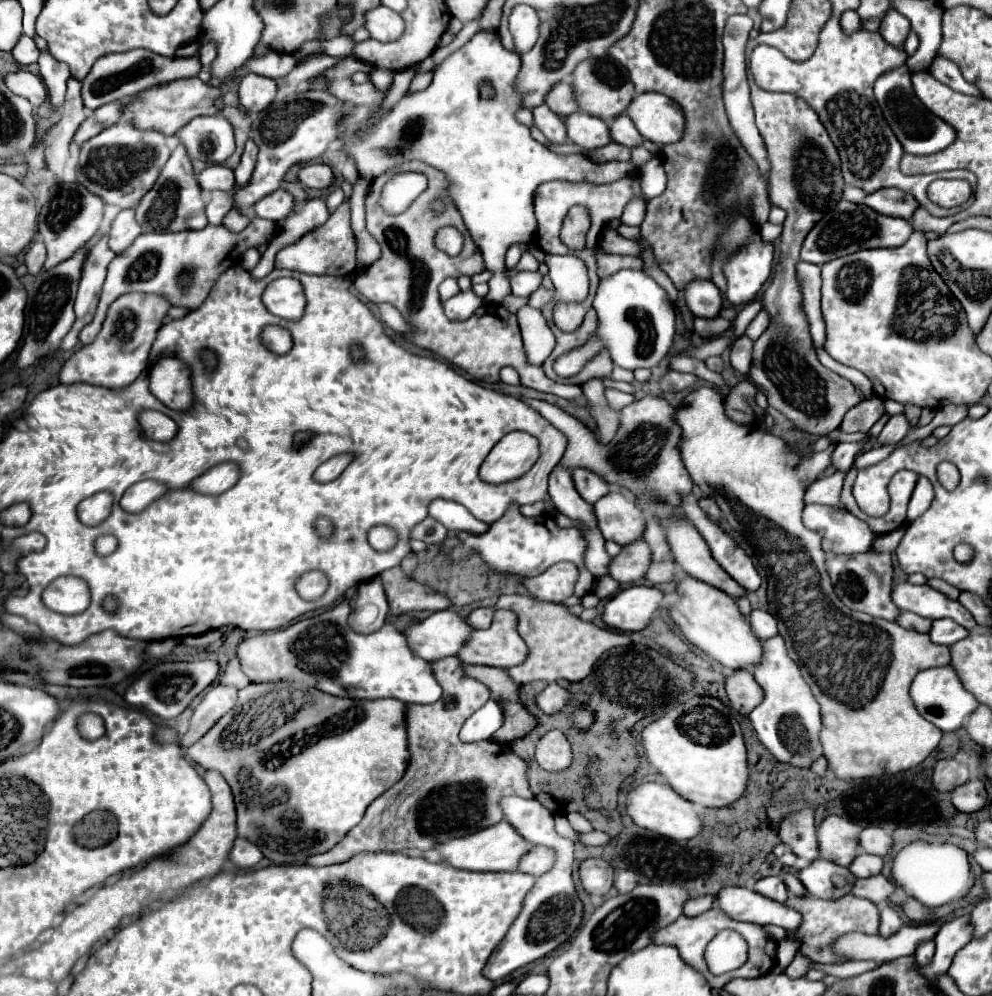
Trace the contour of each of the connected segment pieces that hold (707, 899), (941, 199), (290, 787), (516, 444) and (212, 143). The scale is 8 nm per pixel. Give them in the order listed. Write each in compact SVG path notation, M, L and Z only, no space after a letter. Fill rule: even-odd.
M700 895L700 897L690 897L686 903L684 903L684 915L686 917L696 917L708 909L714 907L714 899L716 895Z
M934 181L928 187L928 197L936 205L956 207L962 205L972 195L968 181Z
M250 683L242 691L238 691L238 701L236 705L196 743L192 743L186 749L186 757L200 767L206 769L216 769L224 775L228 785L232 787L234 801L236 801L236 811L238 811L238 835L242 839L248 839L260 847L266 859L270 859L274 865L298 865L304 863L308 857L316 853L330 851L344 835L360 823L364 817L366 807L380 797L384 791L388 791L406 771L408 761L410 761L410 751L408 751L408 733L406 733L406 703L400 703L398 699L376 699L376 701L358 701L358 699L338 699L324 695L314 689L306 689L304 685L292 685L292 683ZM260 725L278 725L270 733L260 733Z
M514 431L506 435L504 445L498 443L498 451L494 447L484 459L480 467L480 479L492 485L516 481L530 471L538 455L538 439L528 433Z
M194 117L188 127L176 133L178 141L186 145L190 159L204 163L224 163L234 151L232 125L220 117Z

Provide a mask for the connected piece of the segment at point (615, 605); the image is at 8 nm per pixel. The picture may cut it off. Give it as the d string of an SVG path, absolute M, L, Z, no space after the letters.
M632 585L604 603L604 623L618 631L642 631L660 609L664 593L658 587Z

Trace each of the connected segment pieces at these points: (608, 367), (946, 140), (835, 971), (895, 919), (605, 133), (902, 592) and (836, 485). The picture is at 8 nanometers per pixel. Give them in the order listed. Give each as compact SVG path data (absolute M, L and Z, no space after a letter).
M600 351L598 355L594 355L586 365L584 365L584 371L574 375L574 377L568 377L568 379L560 379L560 383L572 383L572 385L582 385L586 383L588 379L592 377L608 377L612 373L612 359L608 355L608 351Z
M900 65L900 67L894 67L892 71L882 73L880 79L874 85L874 95L878 99L878 105L882 109L884 119L888 121L890 129L898 137L900 145L904 147L904 153L910 153L910 155L932 155L932 153L938 153L938 151L946 149L956 139L956 131L948 123L944 123L942 119L932 115L920 103L920 99L916 99L916 93L912 91L910 75L912 73L908 71L906 65Z
M864 961L864 963L842 963L842 965L816 965L816 963L814 963L812 967L824 969L828 975L846 979L846 977L850 977L850 975L860 975L860 973L872 971L872 969L876 969L878 965L882 965L882 963L872 963L872 961Z
M888 905L888 907L882 909L882 913L880 913L880 935L882 937L894 935L902 925L904 923L902 923L902 919L900 919L900 915L898 915L898 911L894 907Z
M582 111L566 117L566 129L568 129L570 141L584 147L586 151L604 147L612 141L608 123L602 119L596 119L588 113L582 113Z
M900 583L892 591L892 601L900 611L910 611L920 617L928 619L942 619L950 617L968 631L976 627L974 617L970 611L954 599L948 599L944 593L928 587L928 585L912 585L912 583Z
M834 472L828 477L815 481L806 490L804 503L819 503L846 509L840 502L840 493L843 487L846 473Z

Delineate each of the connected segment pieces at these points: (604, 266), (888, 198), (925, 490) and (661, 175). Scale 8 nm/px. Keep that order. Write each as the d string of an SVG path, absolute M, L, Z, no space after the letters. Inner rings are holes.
M596 251L598 257L598 275L600 277L608 277L614 271L620 271L624 267L632 267L632 269L640 269L642 259L640 257L622 257L622 255L608 255L604 251Z
M880 189L872 195L866 195L864 205L868 205L870 209L882 215L894 215L902 219L910 219L914 209L918 207L916 199L910 193L904 193L900 189Z
M920 477L908 505L908 521L914 521L916 517L920 517L930 507L932 499L934 499L934 491L932 491L930 481L926 477Z
M658 157L642 165L640 173L642 173L642 193L646 195L646 199L652 199L666 189L666 171Z

